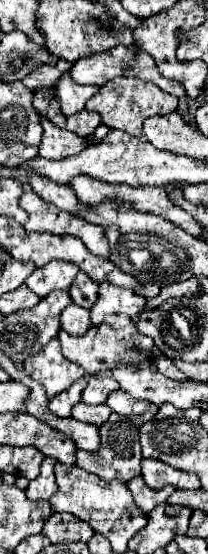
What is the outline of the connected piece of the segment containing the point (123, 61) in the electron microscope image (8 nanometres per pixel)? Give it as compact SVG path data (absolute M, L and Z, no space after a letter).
M119 45L119 49L111 49L111 53L103 53L103 57L85 57L85 59L79 59L69 69L69 75L71 75L71 79L77 85L97 85L97 87L103 87L105 83L113 81L115 77L137 77L137 79L155 83L161 91L171 93L175 97L183 97L185 95L185 89L179 83L167 81L163 75L159 75L153 57L149 53L137 49L135 45L131 45L131 49L123 49L123 45Z

